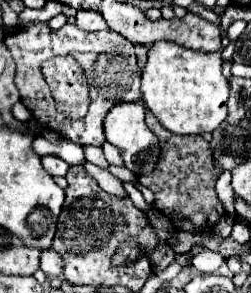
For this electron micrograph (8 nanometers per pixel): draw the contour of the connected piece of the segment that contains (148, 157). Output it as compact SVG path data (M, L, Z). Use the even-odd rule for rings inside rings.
M134 102L134 104L118 104L114 106L106 118L104 118L104 136L106 142L114 144L124 160L124 166L134 172L136 176L140 174L150 174L156 168L156 162L160 158L160 146L158 146L158 138L148 130L146 122L144 122L144 104Z

